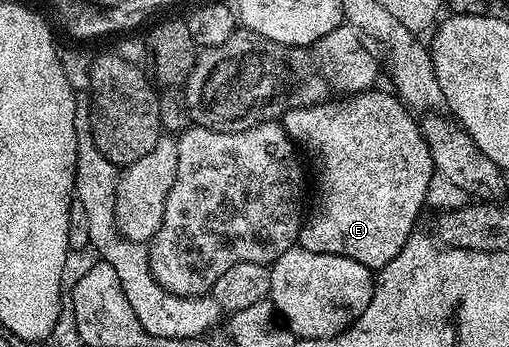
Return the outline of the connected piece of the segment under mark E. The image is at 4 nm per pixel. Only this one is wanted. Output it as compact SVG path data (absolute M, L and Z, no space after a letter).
M378 90L350 93L339 98L339 103L327 101L315 107L297 107L284 113L280 120L295 144L314 158L314 171L318 174L318 208L311 215L309 212L303 222L297 246L308 249L308 253L348 257L371 269L388 265L415 234L414 222L426 203L430 182L436 179L419 120L397 95Z

